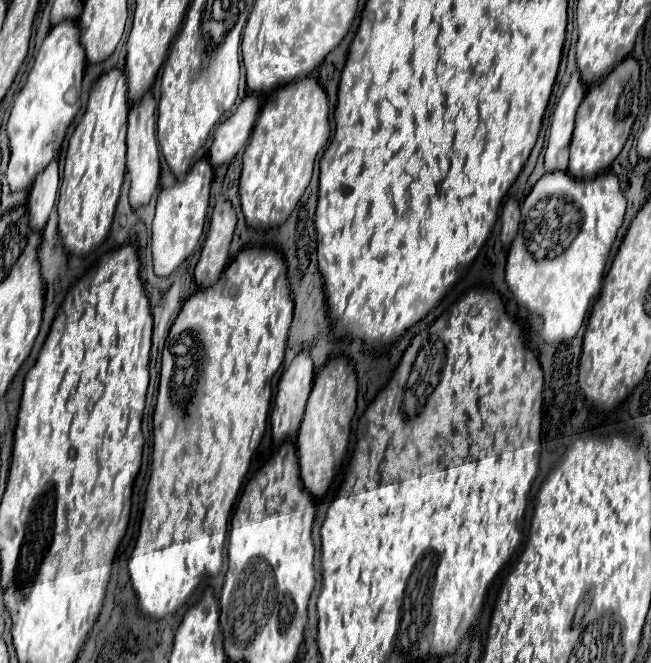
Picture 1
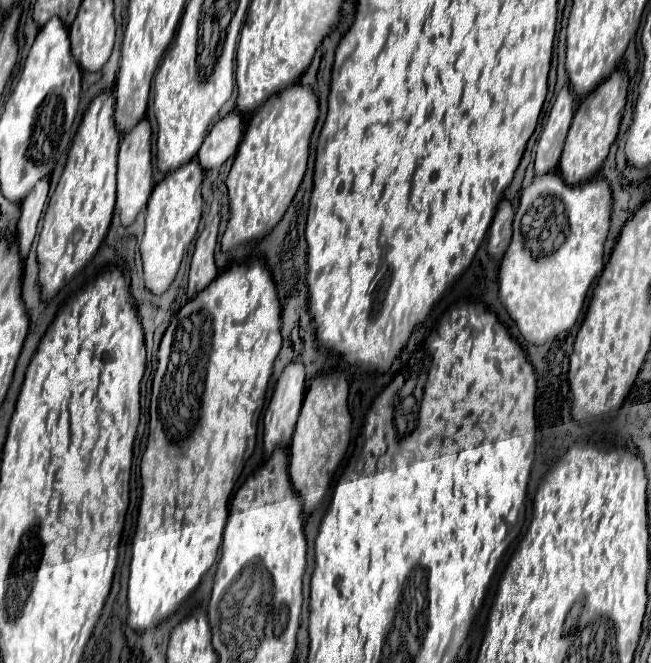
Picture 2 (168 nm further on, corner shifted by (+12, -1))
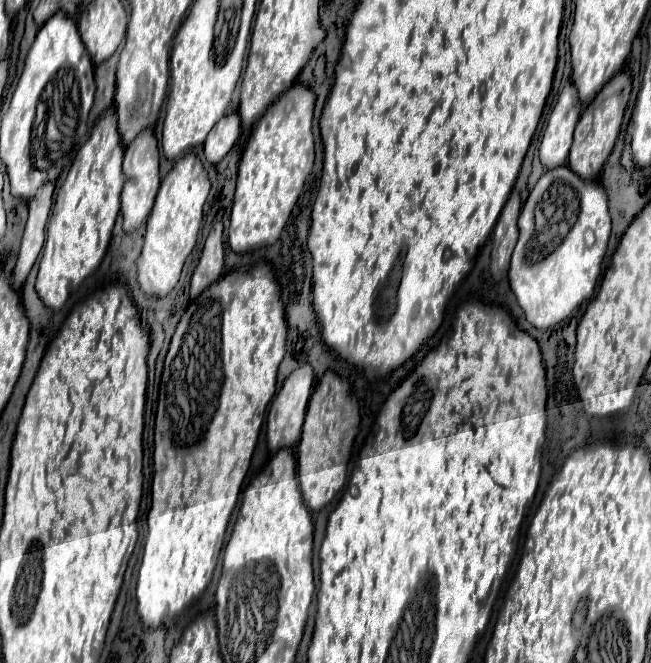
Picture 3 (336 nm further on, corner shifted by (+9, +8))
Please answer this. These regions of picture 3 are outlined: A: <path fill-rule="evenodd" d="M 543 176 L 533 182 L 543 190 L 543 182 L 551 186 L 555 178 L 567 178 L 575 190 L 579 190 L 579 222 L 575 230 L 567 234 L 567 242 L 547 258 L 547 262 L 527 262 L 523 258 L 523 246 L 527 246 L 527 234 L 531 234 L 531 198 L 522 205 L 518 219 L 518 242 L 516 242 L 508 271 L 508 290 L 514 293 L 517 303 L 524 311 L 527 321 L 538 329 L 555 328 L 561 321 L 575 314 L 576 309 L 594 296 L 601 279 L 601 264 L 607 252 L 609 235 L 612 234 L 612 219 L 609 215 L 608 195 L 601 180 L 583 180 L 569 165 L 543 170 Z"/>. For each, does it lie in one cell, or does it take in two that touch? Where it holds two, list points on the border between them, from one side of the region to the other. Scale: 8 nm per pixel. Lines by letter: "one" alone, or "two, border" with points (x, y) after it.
A: one

